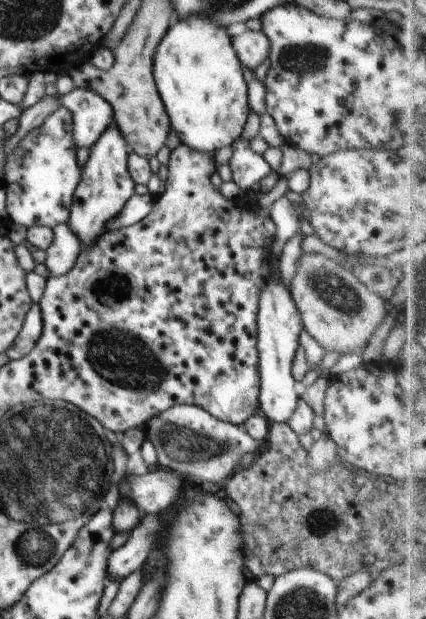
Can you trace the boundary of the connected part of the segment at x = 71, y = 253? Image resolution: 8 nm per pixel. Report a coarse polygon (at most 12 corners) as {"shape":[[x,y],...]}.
{"shape":[[67,223],[52,228],[46,250],[48,278],[69,272],[81,240]]}

